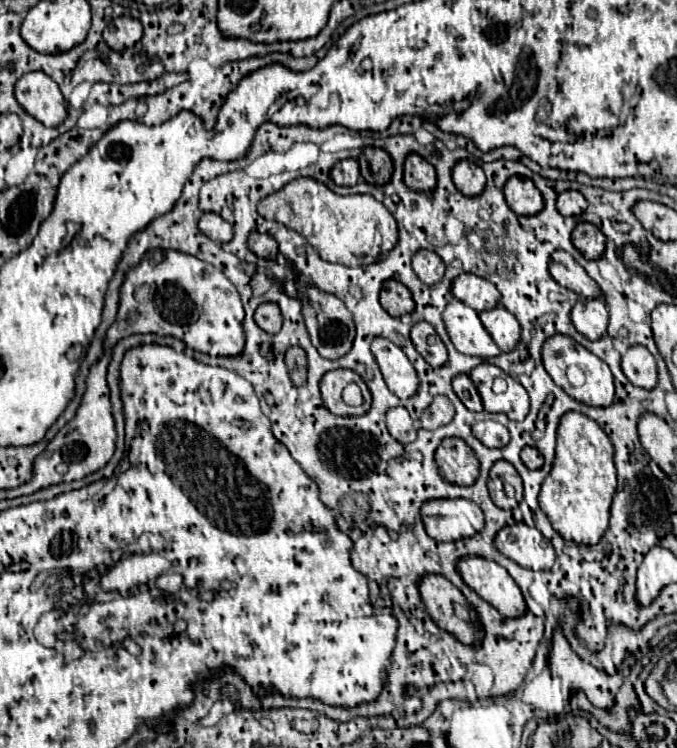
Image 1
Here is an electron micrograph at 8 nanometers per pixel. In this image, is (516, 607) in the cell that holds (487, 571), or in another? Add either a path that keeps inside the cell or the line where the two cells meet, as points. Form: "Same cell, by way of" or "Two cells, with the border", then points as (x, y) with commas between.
Same cell, by way of (503, 596)

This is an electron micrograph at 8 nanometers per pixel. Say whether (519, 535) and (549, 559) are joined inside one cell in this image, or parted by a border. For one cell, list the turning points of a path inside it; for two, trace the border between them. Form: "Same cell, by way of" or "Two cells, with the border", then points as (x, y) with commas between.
Same cell, by way of (546, 560)

